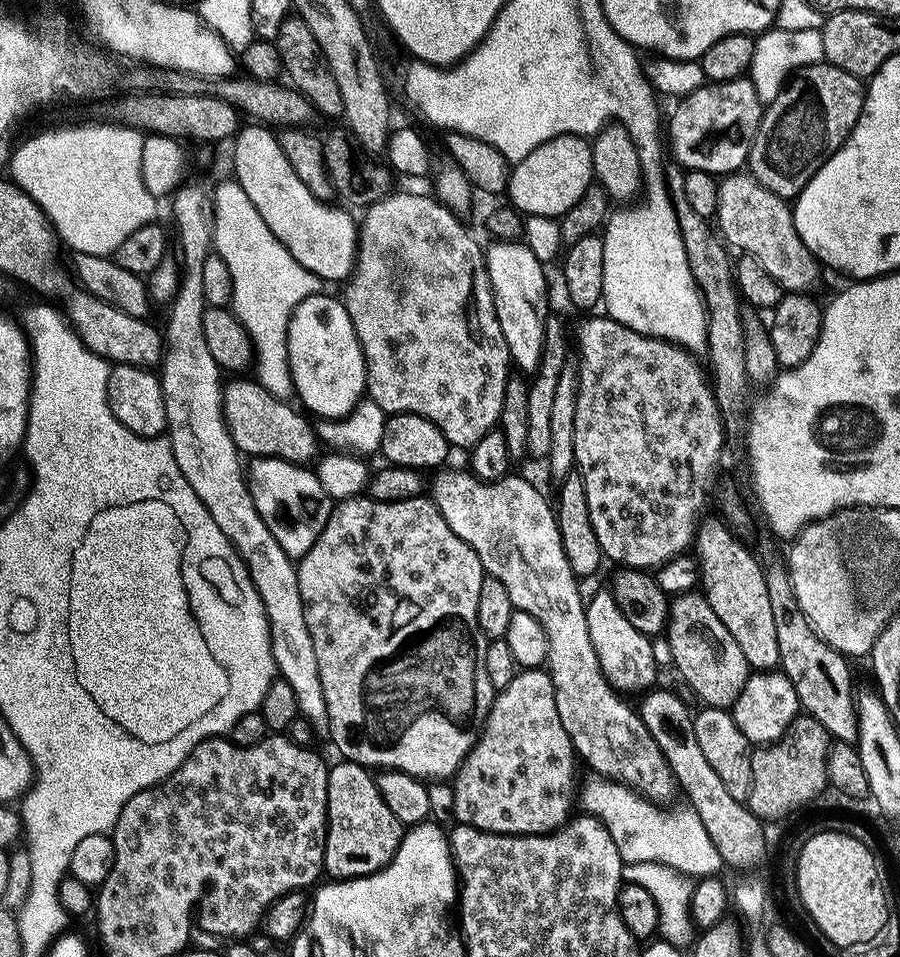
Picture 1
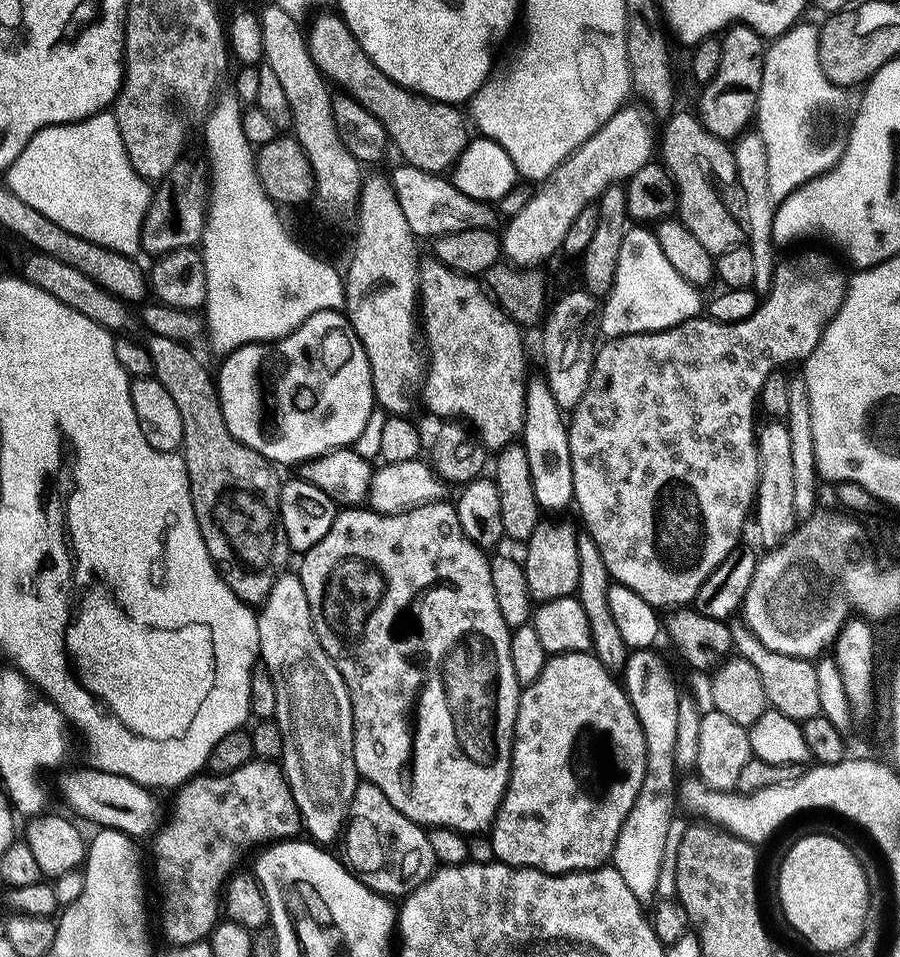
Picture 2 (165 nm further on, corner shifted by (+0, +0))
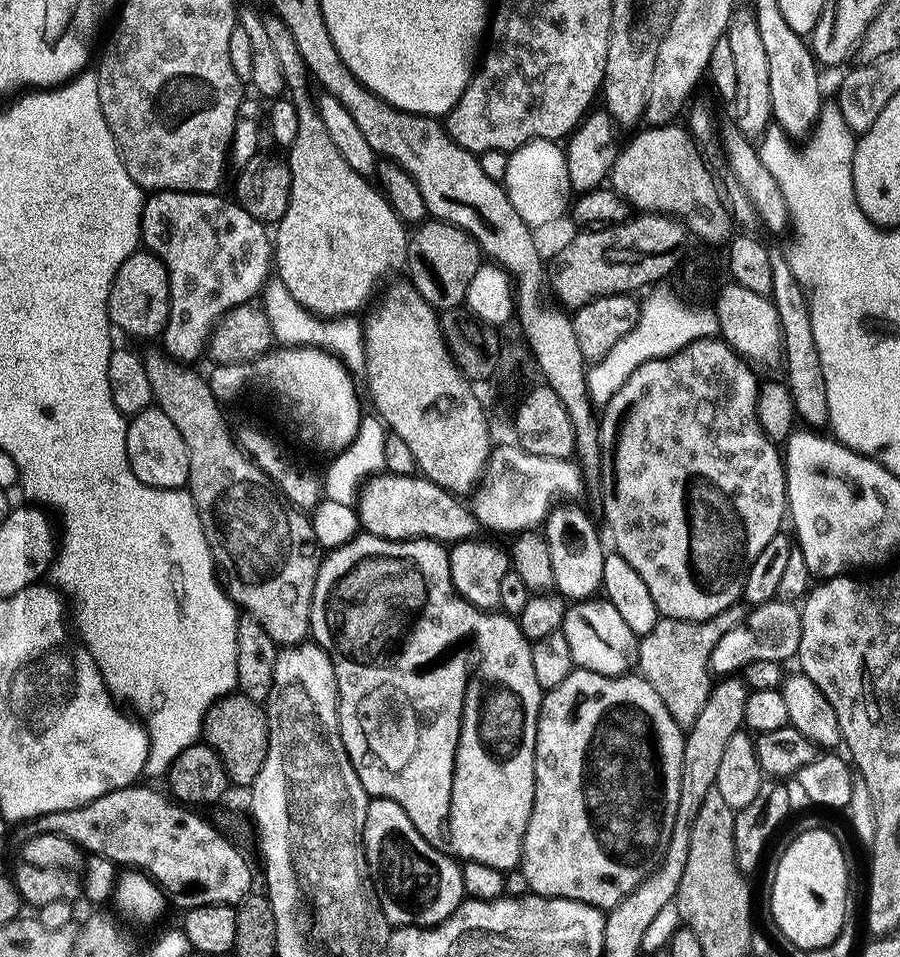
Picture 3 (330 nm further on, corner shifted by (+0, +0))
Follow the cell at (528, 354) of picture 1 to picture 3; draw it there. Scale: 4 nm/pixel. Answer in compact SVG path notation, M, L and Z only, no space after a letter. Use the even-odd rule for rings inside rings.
M556 506L548 515L542 532L548 542L551 579L556 580L555 591L568 602L591 601L604 586L604 561L606 551L600 541L596 524L583 512L580 506ZM564 507L564 508L560 508Z

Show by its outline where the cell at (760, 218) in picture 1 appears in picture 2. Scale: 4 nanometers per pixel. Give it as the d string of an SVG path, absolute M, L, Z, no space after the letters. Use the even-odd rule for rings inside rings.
M680 110L666 125L668 126L664 130L662 164L668 169L676 184L679 221L698 238L712 257L726 254L731 248L741 247L746 236L745 229L741 221L736 221L735 214L728 209L728 204L724 201L724 192L712 177L732 178L737 175L733 149L725 141L707 132L699 115L691 116L690 113Z

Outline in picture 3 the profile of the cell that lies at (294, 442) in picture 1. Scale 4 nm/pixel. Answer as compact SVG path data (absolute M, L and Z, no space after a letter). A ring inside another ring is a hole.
M379 474L373 476L363 485L358 497L358 515L360 527L369 536L377 536L383 540L434 540L437 544L451 546L460 544L463 540L471 540L481 535L481 521L477 520L464 502L445 488L439 488L433 480L424 479L423 475L394 476Z

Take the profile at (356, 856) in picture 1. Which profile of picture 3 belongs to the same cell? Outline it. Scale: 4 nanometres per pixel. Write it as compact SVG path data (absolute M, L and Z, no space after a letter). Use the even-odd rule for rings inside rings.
M373 799L369 803L364 831L364 853L368 856L368 871L375 887L382 893L384 913L396 928L435 930L447 925L466 899L463 867L453 857L430 846L430 842L426 842L422 834L418 834L418 826L410 822L410 814L406 814L406 810L398 806L398 802Z

